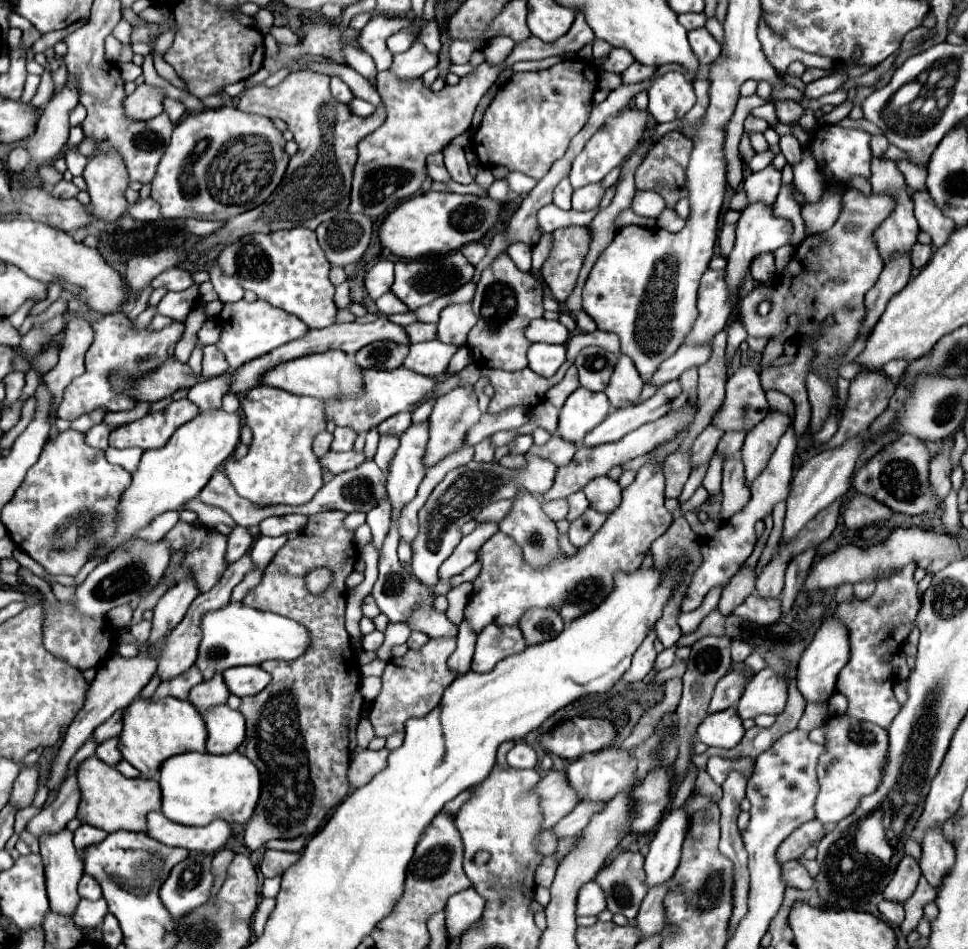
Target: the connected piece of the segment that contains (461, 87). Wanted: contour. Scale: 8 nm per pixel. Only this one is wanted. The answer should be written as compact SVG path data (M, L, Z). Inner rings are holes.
M577 13L571 29L557 41L545 43L539 37L531 35L529 39L517 43L503 63L481 63L473 73L463 75L457 85L445 85L437 93L425 87L421 79L399 79L389 71L381 71L377 75L377 91L387 107L387 119L385 125L381 125L359 143L359 159L355 165L351 203L347 211L363 213L371 219L377 219L391 209L391 203L419 193L421 183L427 177L427 157L443 151L443 147L451 139L471 127L471 117L479 99L497 81L503 69L511 67L517 61L535 61L551 55L563 55L567 51L579 51L585 43L591 43L593 39L593 31L589 29L581 13Z

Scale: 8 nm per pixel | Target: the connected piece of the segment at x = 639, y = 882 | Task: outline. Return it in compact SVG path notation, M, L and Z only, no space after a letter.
M619 853L601 873L595 877L607 895L607 909L621 913L627 919L635 919L639 905L647 893L643 857L641 853Z

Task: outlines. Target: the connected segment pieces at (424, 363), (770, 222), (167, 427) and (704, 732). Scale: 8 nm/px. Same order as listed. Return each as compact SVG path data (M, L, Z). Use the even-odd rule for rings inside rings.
M439 339L425 341L425 343L415 343L411 345L411 351L403 363L403 367L427 375L427 377L441 377L447 371L449 359L457 353L455 345L443 343Z
M759 201L743 209L741 219L737 221L737 241L735 241L731 255L727 257L727 281L735 289L735 303L737 303L737 291L749 271L753 257L767 253L767 251L775 251L783 245L791 245L791 237L793 237L793 223L785 217L775 217L773 205L765 205Z
M189 399L171 401L163 411L149 413L139 421L113 429L109 437L109 445L115 449L125 449L125 447L141 447L143 451L159 449L171 439L177 427L191 421L197 413L199 407Z
M733 707L707 715L705 721L697 727L699 741L703 741L705 745L725 747L725 749L735 747L741 741L743 733L745 733L745 729Z

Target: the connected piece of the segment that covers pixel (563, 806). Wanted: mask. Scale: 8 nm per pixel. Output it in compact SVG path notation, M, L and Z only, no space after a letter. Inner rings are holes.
M551 769L537 785L537 793L541 795L543 809L543 829L553 827L559 819L573 811L573 807L581 801L579 793L571 787L565 771Z

